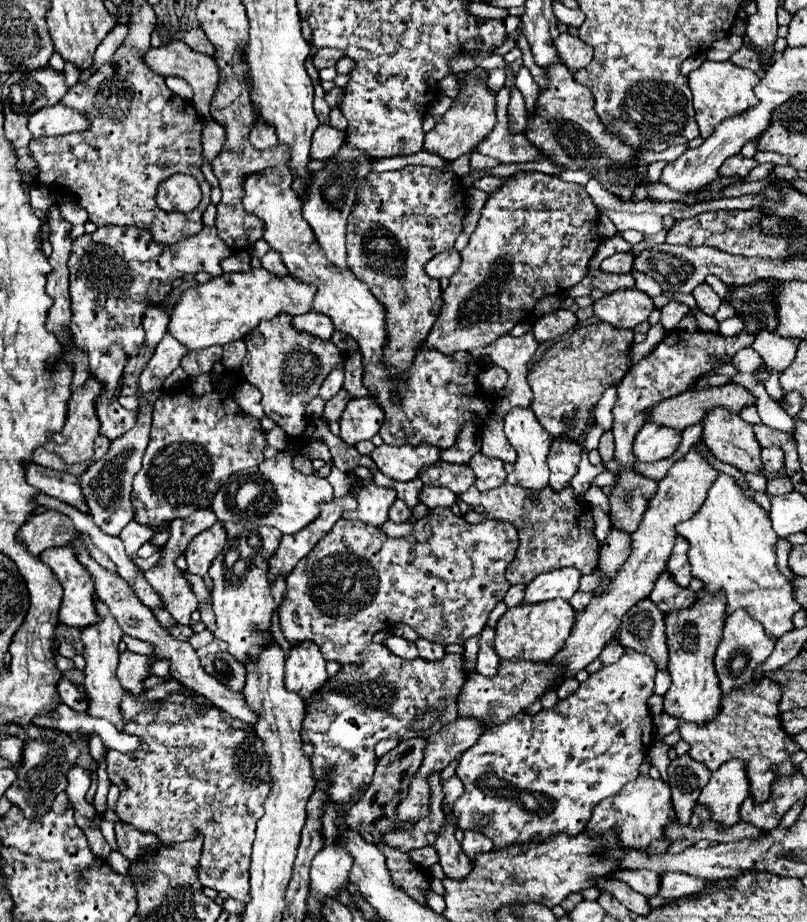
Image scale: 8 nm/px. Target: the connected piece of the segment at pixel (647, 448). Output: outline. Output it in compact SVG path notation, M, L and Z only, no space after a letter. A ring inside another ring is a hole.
M645 424L633 442L633 454L637 462L657 462L673 456L679 444L681 430L659 424Z

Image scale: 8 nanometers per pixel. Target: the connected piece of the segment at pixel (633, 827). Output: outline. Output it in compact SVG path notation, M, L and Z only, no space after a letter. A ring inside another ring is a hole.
M637 776L635 780L627 782L619 794L597 804L585 830L591 834L603 834L609 828L617 828L623 844L629 848L645 848L651 840L663 836L663 830L671 820L675 820L675 810L671 804L669 784L661 778L653 780L651 776Z

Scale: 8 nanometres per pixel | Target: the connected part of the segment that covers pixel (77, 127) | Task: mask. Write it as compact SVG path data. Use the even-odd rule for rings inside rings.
M63 102L41 108L29 118L29 130L33 138L63 136L71 132L85 132L91 126L87 116L75 108L67 108Z

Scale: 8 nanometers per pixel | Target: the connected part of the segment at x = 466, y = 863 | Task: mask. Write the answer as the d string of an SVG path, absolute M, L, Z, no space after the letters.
M447 820L445 830L441 830L441 834L435 842L435 850L441 858L439 864L445 872L445 876L451 876L453 880L463 880L471 872L471 858L465 856L465 852L461 850L461 844L455 840L453 834L455 834L455 828Z

